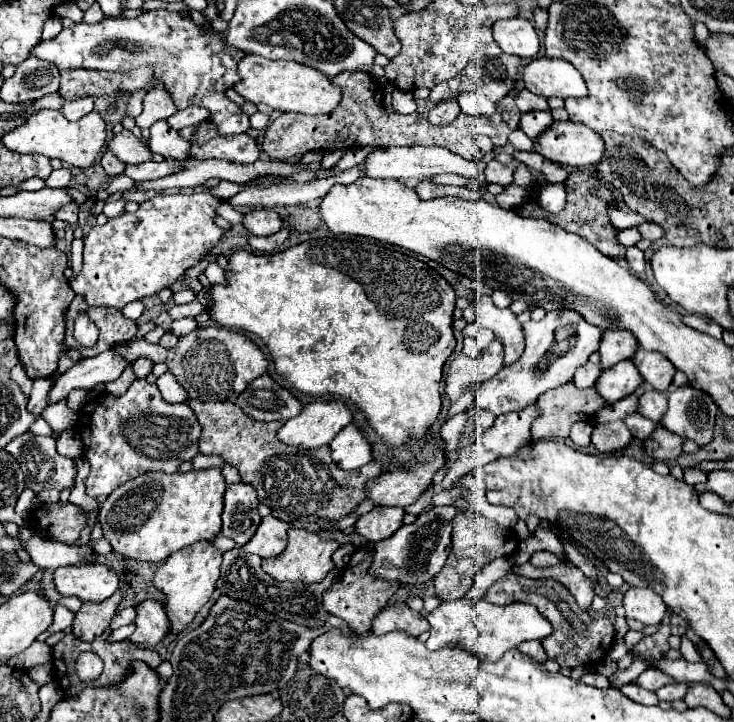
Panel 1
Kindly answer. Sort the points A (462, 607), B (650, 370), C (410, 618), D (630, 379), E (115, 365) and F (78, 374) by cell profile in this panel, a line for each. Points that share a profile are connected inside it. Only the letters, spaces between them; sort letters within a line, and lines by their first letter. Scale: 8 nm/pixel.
A
B
C
D
E F

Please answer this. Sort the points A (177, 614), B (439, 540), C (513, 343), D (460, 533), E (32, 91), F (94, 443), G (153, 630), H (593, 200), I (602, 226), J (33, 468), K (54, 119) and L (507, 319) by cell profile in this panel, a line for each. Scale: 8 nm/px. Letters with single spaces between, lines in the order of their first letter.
A
B
C L
D
E
F
G
H I
J
K

